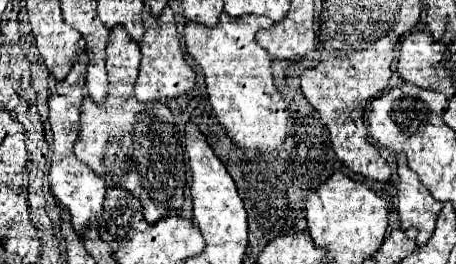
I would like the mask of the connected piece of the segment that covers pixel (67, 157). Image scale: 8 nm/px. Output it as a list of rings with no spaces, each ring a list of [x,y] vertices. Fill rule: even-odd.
[[[78,61],[72,67],[72,71],[66,75],[66,79],[56,85],[56,93],[52,93],[48,99],[50,125],[54,133],[54,155],[52,155],[52,167],[50,167],[48,179],[50,179],[50,191],[54,199],[70,213],[72,225],[80,237],[94,221],[94,213],[102,211],[104,195],[106,195],[104,181],[96,177],[86,163],[74,157],[74,141],[80,133],[80,107],[84,97],[86,97],[86,63]]]

